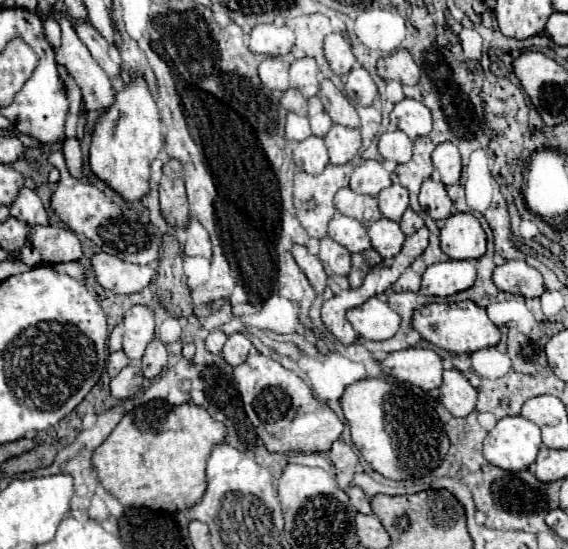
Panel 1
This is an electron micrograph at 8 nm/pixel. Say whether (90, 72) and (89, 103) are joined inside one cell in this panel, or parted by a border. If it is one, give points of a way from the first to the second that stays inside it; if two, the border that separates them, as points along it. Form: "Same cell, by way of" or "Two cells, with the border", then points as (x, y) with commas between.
Same cell, by way of (86, 88)

